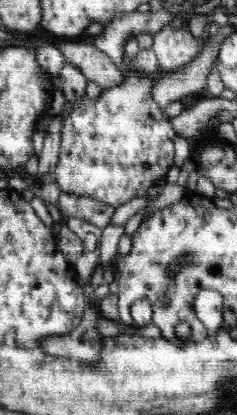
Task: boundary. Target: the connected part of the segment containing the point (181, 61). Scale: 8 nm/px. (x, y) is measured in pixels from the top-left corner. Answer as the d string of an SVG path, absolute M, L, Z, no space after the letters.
M169 24L153 35L150 47L158 58L158 66L164 72L183 70L200 53L201 40L195 38L187 28L173 28Z

